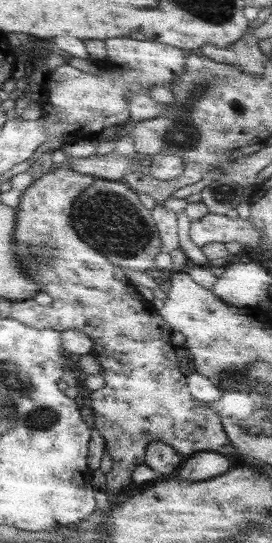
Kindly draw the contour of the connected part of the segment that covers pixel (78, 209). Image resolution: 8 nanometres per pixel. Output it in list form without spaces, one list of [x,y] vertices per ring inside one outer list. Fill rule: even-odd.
[[[94,179],[74,199],[70,220],[78,236],[95,251],[101,251],[112,264],[139,271],[154,268],[153,258],[161,245],[156,227],[150,210],[138,201],[138,195],[125,182]]]

